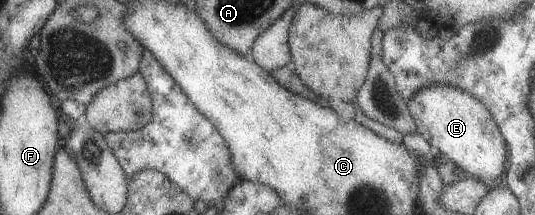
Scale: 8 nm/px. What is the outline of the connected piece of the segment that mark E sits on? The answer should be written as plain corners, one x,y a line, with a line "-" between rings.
436,84
436,86
422,88
414,96
410,96
406,106
418,134
428,142
428,145
434,147
446,159
450,160
452,164
456,164
456,168
460,170
462,176
476,178
476,180
484,182
484,180
498,178
506,168
504,163
506,159
504,138
500,135
498,126
492,120
490,112
474,96
452,86

